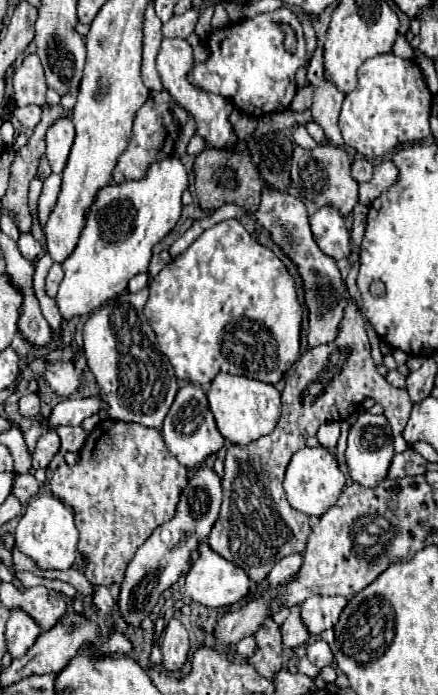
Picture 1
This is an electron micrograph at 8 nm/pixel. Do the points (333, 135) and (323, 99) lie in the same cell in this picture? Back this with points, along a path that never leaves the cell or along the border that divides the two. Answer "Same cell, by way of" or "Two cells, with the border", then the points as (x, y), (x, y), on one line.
Same cell, by way of (325, 117)

